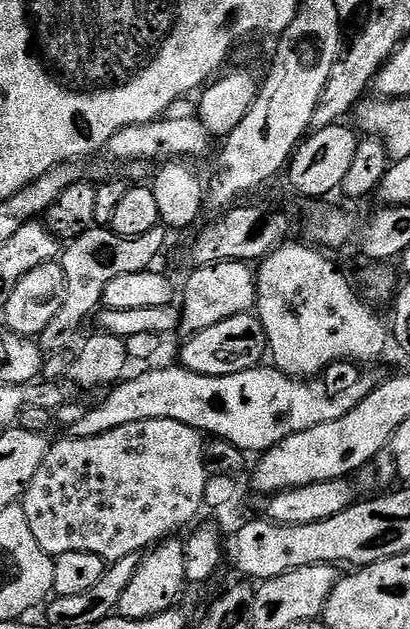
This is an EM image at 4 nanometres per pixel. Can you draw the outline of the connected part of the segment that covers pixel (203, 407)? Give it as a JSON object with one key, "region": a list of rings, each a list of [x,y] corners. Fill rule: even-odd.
{"region":[[[175,367],[150,369],[139,377],[132,377],[113,386],[109,390],[110,395],[95,409],[87,408],[84,419],[69,425],[69,436],[92,439],[96,435],[104,435],[104,431],[116,431],[116,427],[124,427],[128,423],[172,419],[176,423],[191,425],[203,435],[211,433],[218,437],[214,439],[221,439],[239,451],[261,455],[300,431],[308,431],[352,411],[380,383],[379,378],[374,378],[372,374],[362,373],[358,381],[347,387],[346,394],[339,401],[333,401],[326,394],[321,380],[290,377],[273,367],[249,369],[223,377],[196,375]]]}

